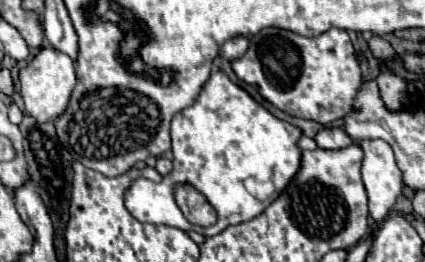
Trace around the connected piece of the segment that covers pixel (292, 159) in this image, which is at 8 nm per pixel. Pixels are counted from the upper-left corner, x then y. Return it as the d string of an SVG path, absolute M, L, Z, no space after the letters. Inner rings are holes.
M214 69L194 105L182 109L172 119L170 135L174 169L160 183L134 181L126 191L126 207L142 223L164 223L182 231L198 231L206 237L216 235L230 225L258 217L298 175L302 163L298 147L302 131L276 119L240 85L230 81L222 69ZM246 181L256 181L256 195L246 189ZM176 183L194 185L212 203L218 211L216 225L196 227L182 219L182 211L174 201Z

